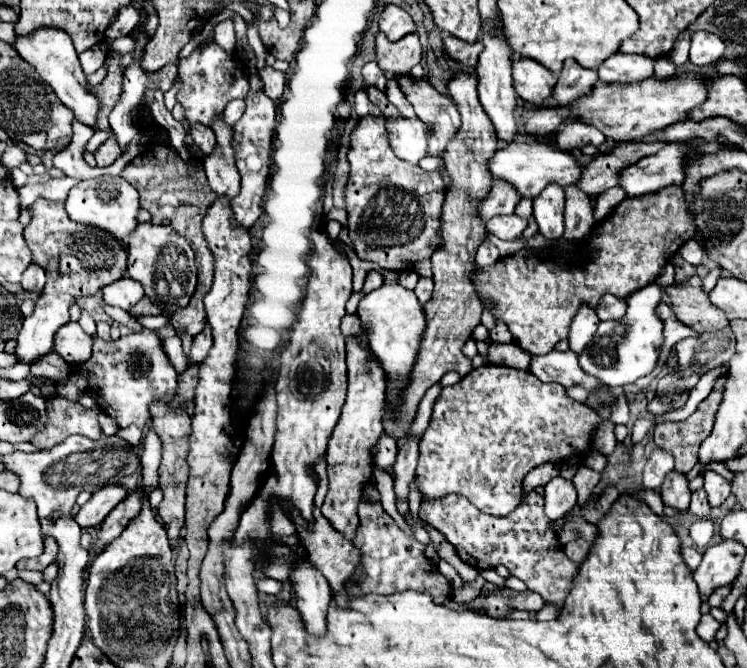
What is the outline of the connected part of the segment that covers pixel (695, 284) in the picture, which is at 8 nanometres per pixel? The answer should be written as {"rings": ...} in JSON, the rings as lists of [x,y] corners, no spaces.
{"rings":[[[690,276],[684,282],[674,282],[664,288],[668,302],[680,322],[694,328],[696,332],[714,332],[728,326],[722,310],[710,304],[708,294],[702,290],[700,276]]]}

